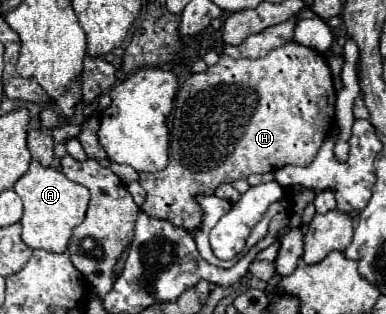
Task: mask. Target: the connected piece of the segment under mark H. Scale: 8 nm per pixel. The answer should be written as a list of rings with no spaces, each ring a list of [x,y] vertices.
[[[286,43],[282,47],[276,47],[272,49],[268,55],[264,57],[258,57],[258,59],[232,59],[228,55],[220,55],[220,61],[212,67],[212,69],[206,71],[206,73],[194,73],[190,75],[180,91],[178,91],[178,97],[176,97],[176,103],[174,103],[174,113],[172,113],[172,133],[170,133],[170,163],[166,169],[162,171],[156,171],[156,173],[140,173],[140,179],[138,183],[144,187],[146,191],[146,201],[142,205],[142,211],[148,213],[150,217],[156,217],[156,219],[166,219],[170,223],[174,223],[176,227],[182,227],[186,231],[194,231],[200,223],[202,223],[202,209],[198,207],[196,203],[196,195],[212,195],[214,189],[220,185],[220,183],[234,183],[238,179],[248,179],[248,175],[252,173],[266,173],[266,171],[276,171],[280,167],[286,167],[286,165],[300,165],[300,167],[308,167],[312,163],[312,159],[316,157],[320,145],[324,143],[324,139],[328,137],[330,129],[334,127],[334,103],[336,103],[336,89],[334,89],[334,81],[332,81],[332,75],[330,75],[330,67],[326,65],[326,59],[316,53],[314,49],[310,47],[302,47],[300,43]]]

